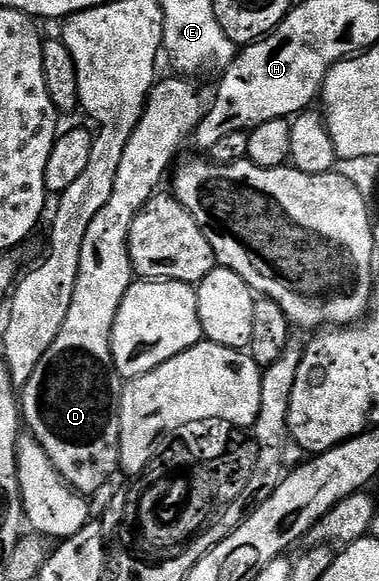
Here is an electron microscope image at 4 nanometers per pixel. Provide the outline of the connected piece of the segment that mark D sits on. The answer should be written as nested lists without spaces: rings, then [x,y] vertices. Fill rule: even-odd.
[[[182,75],[170,76],[164,81],[163,78],[156,80],[151,88],[143,114],[131,138],[125,143],[125,155],[121,155],[121,167],[117,167],[113,195],[109,195],[109,203],[97,211],[97,219],[93,219],[93,223],[89,223],[89,231],[85,231],[69,315],[65,315],[65,323],[57,339],[53,339],[53,347],[41,355],[41,363],[37,363],[33,375],[29,375],[29,383],[21,389],[22,424],[44,449],[67,485],[82,495],[90,495],[97,487],[110,482],[119,469],[119,401],[123,398],[125,381],[113,363],[111,332],[121,299],[125,299],[128,287],[133,284],[133,270],[127,254],[129,227],[143,204],[158,190],[155,188],[162,183],[167,168],[168,173],[172,168],[183,140],[194,134],[205,112],[205,101],[199,98],[195,90],[196,82]]]

